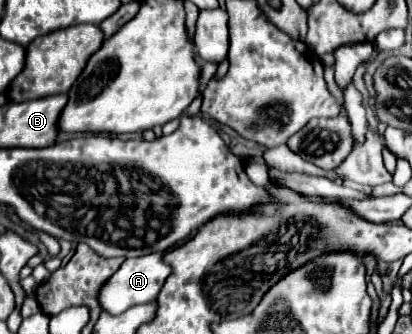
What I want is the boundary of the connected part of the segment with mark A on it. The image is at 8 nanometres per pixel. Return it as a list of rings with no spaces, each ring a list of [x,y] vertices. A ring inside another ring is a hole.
[[[154,252],[148,256],[124,260],[124,264],[110,278],[110,282],[106,282],[106,286],[102,286],[102,308],[112,314],[122,314],[130,306],[156,300],[156,296],[158,296],[160,288],[164,286],[166,278],[170,276],[170,272],[172,272],[172,268],[170,268],[170,264],[164,262],[164,252]]]

